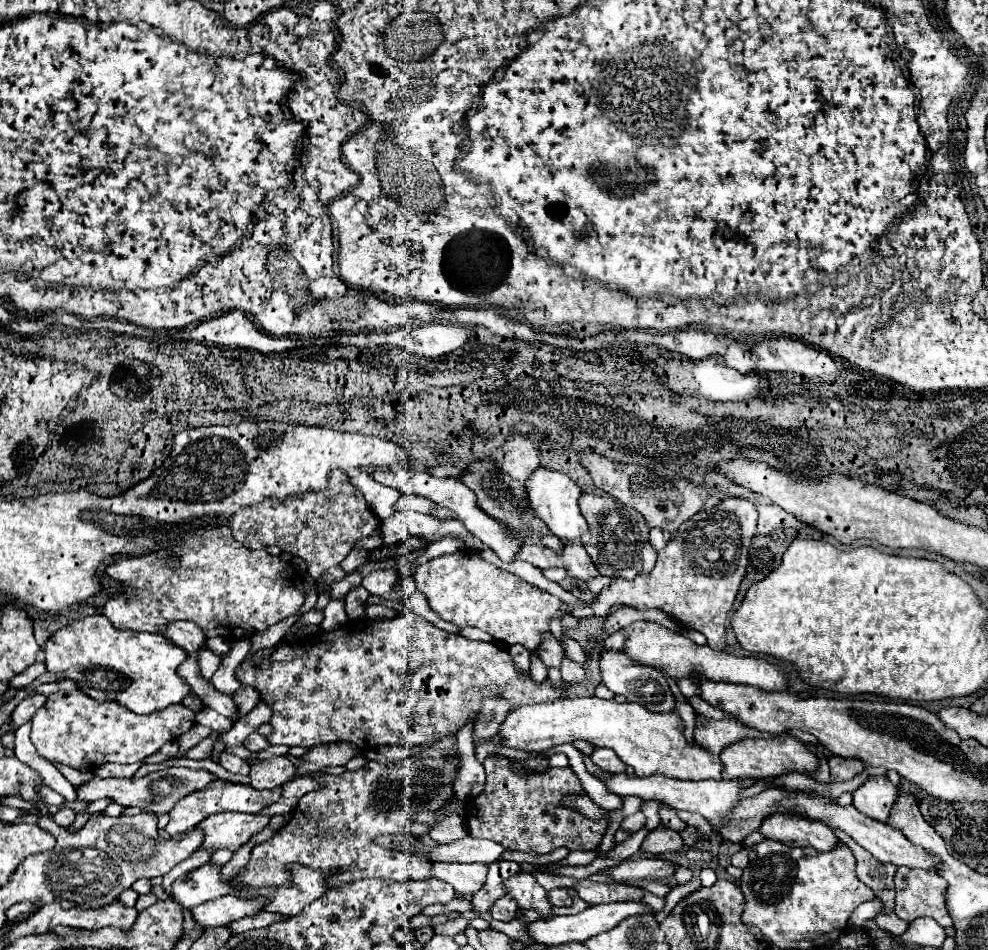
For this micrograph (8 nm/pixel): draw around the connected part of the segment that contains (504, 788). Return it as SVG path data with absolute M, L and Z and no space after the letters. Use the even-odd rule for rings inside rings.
M488 756L482 764L486 768L486 788L480 796L476 796L468 804L468 816L466 824L472 838L488 838L504 846L506 850L518 850L528 854L550 854L556 848L568 848L568 850L594 850L598 852L598 846L608 830L608 820L590 820L582 816L580 812L562 806L562 794L580 794L584 792L578 776L570 768L548 768L542 774L532 776L516 776L512 774L508 766L508 758L504 756Z

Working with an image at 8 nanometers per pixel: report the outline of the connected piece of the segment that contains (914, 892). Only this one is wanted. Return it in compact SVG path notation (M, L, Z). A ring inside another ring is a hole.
M898 868L896 876L896 916L912 922L920 916L934 918L940 926L952 926L946 910L946 880L938 872L918 868Z

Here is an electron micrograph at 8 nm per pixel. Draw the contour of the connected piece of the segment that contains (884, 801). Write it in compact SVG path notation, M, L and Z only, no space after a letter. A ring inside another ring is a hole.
M870 776L854 790L854 806L866 816L886 822L892 804L896 802L898 788L886 776Z

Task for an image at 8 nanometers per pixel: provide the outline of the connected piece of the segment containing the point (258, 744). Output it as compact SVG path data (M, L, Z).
M254 732L254 734L250 734L250 736L244 740L244 746L246 746L248 750L252 750L252 752L260 752L260 750L268 748L268 740L266 740L264 736L260 736L258 732Z

